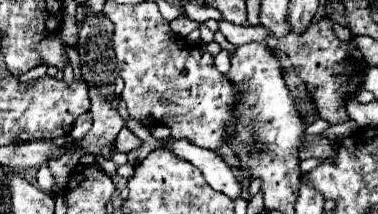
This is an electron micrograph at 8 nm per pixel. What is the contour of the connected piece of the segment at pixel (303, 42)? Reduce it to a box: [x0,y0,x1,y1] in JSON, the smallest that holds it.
[218,19,362,123]

